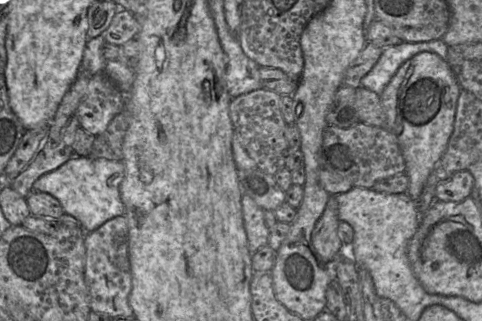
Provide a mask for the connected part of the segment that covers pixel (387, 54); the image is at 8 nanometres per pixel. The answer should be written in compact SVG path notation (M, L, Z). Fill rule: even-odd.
M442 39L427 42L400 42L383 48L380 58L373 68L361 79L360 86L381 95L398 68L414 55L432 52L446 60L448 46Z

